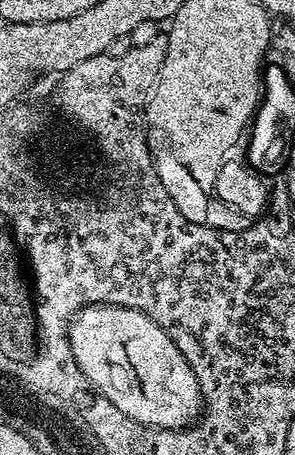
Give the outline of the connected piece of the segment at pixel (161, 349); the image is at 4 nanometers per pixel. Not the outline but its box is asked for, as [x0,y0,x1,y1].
[67,305,203,429]

